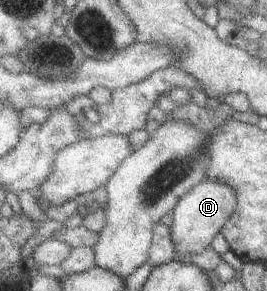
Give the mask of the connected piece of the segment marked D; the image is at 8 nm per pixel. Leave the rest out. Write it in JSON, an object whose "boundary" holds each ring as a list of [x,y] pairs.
{"boundary":[[[205,179],[183,194],[172,209],[173,224],[170,227],[170,238],[174,251],[186,256],[203,253],[236,210],[236,203],[234,189],[219,180]]]}

